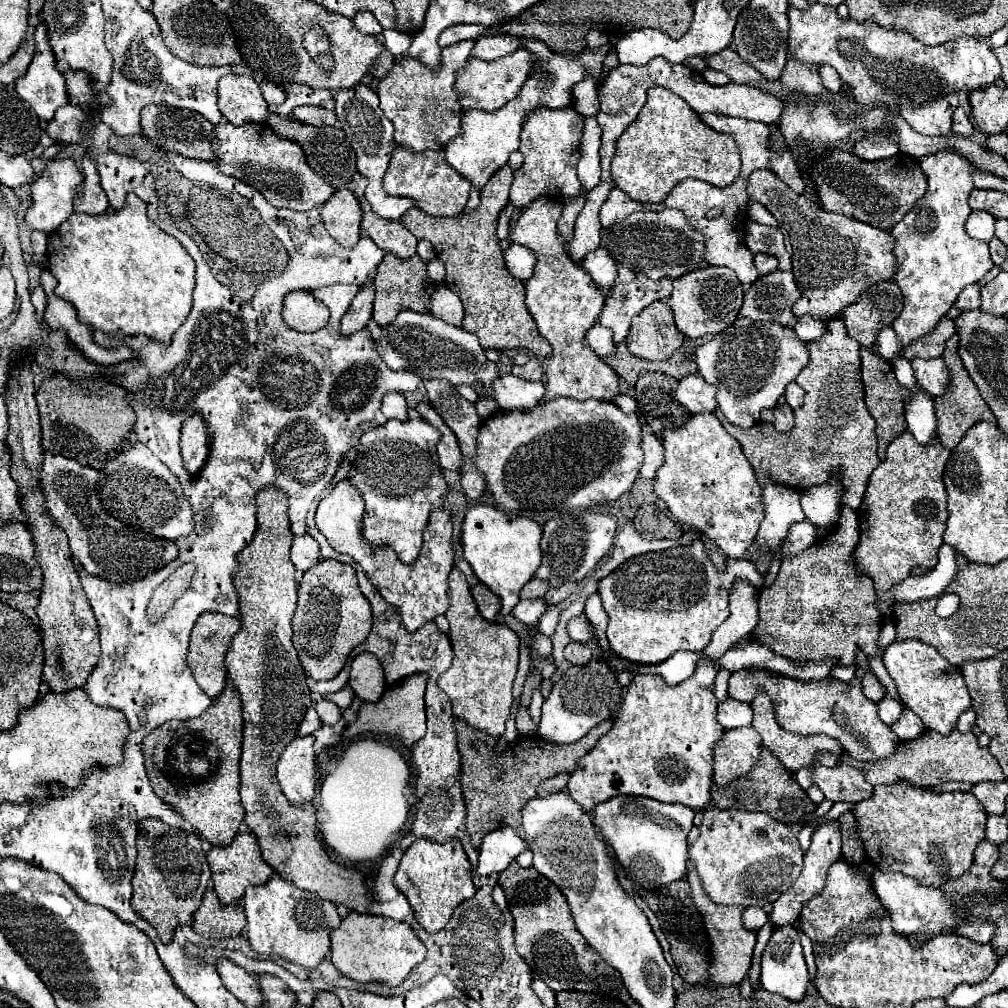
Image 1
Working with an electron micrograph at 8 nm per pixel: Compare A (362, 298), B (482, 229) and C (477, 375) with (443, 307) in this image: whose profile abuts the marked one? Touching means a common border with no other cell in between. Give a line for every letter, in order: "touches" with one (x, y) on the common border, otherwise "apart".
A: apart
B: touches (461, 303)
C: touches (443, 319)

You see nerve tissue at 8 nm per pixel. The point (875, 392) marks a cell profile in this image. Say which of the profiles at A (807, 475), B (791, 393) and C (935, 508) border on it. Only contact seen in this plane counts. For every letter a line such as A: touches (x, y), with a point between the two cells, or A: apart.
A: touches (867, 408)
B: apart
C: touches (891, 442)

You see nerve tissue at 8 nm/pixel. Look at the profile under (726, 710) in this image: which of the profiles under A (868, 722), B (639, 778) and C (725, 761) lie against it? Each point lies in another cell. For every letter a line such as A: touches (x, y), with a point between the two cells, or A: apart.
A: touches (737, 699)
B: touches (716, 720)
C: touches (737, 728)

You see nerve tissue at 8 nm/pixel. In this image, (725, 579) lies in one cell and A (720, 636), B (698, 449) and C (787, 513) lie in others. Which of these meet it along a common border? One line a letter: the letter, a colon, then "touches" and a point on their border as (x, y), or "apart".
A: touches (729, 607)
B: touches (735, 559)
C: touches (750, 561)

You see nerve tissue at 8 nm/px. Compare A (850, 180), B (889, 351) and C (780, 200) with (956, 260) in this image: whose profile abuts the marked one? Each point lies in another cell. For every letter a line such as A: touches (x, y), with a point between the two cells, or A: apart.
A: touches (920, 198)
B: touches (897, 336)
C: touches (894, 254)

